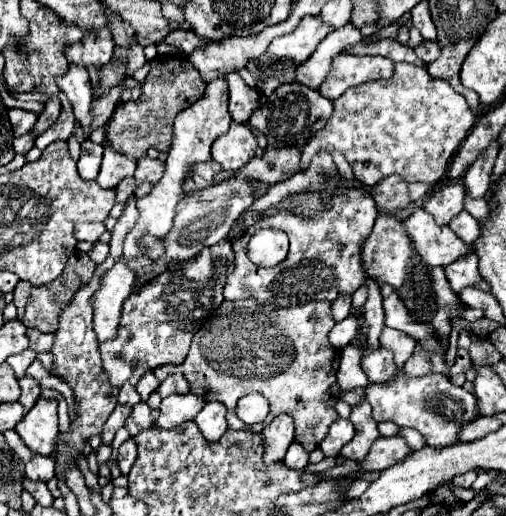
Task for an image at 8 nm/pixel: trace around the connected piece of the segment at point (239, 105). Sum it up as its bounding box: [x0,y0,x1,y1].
[225,72,259,124]

